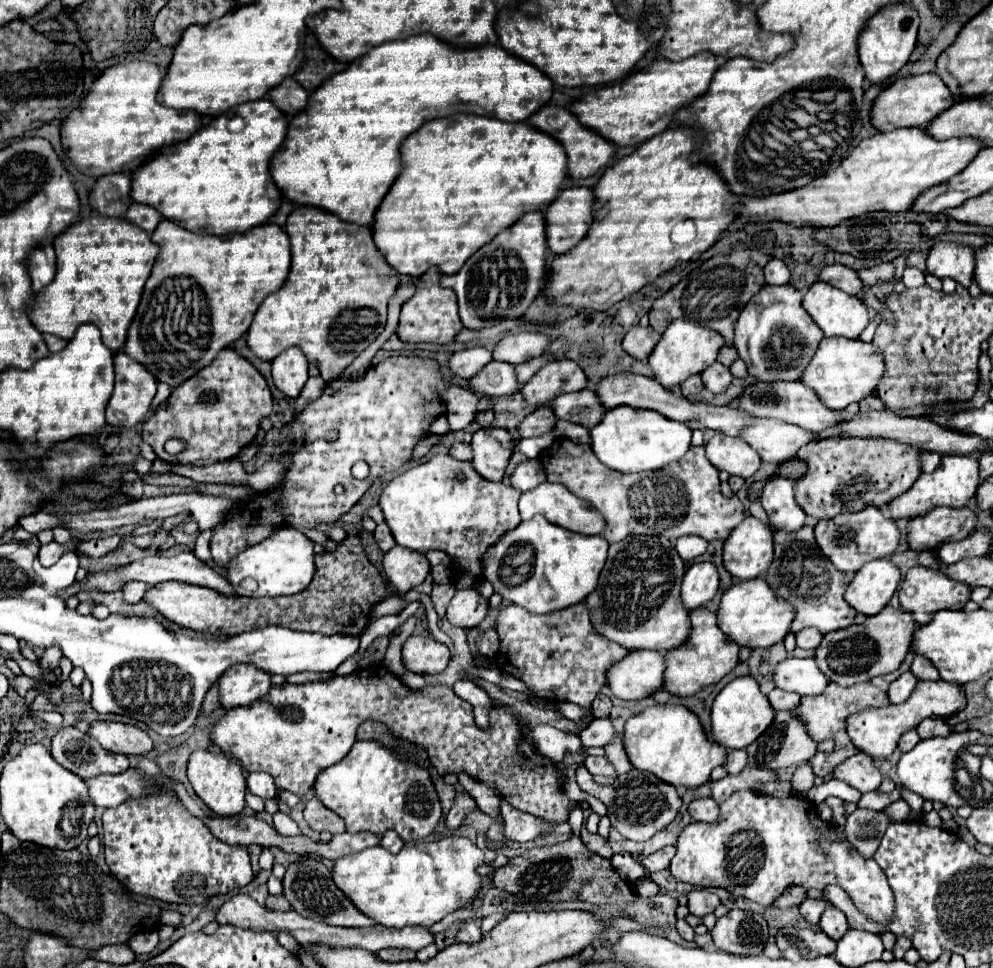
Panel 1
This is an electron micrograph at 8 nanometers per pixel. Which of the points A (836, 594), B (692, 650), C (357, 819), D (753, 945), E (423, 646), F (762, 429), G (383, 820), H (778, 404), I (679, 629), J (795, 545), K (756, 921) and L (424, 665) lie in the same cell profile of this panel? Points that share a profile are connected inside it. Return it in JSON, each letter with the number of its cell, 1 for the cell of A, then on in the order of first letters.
{"A":1,"B":2,"C":3,"D":4,"E":5,"F":6,"G":3,"H":7,"I":8,"J":1,"K":4,"L":5}

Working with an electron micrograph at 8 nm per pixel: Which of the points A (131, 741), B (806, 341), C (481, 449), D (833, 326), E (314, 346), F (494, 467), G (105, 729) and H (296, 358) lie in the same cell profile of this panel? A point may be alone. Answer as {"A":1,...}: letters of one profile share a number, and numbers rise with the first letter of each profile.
{"A":1,"B":2,"C":3,"D":4,"E":5,"F":3,"G":1,"H":6}

